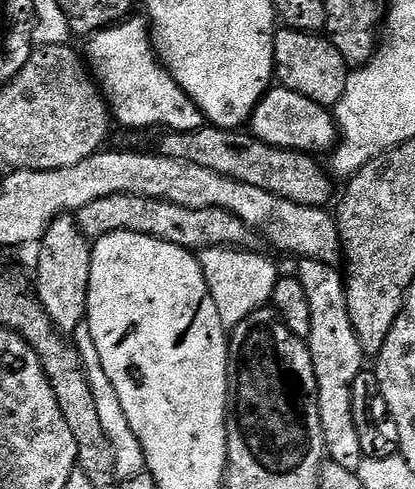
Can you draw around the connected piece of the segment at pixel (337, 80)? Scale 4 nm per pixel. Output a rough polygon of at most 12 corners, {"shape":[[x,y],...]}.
{"shape":[[276,31],[282,87],[331,110],[349,69],[326,35]]}

